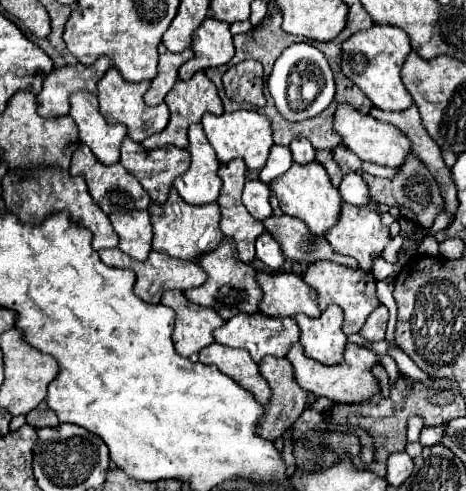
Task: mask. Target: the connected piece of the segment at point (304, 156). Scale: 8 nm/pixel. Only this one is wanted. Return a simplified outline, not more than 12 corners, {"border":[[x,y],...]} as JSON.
{"border":[[294,138],[290,152],[298,164],[314,160],[314,148],[306,138]]}

